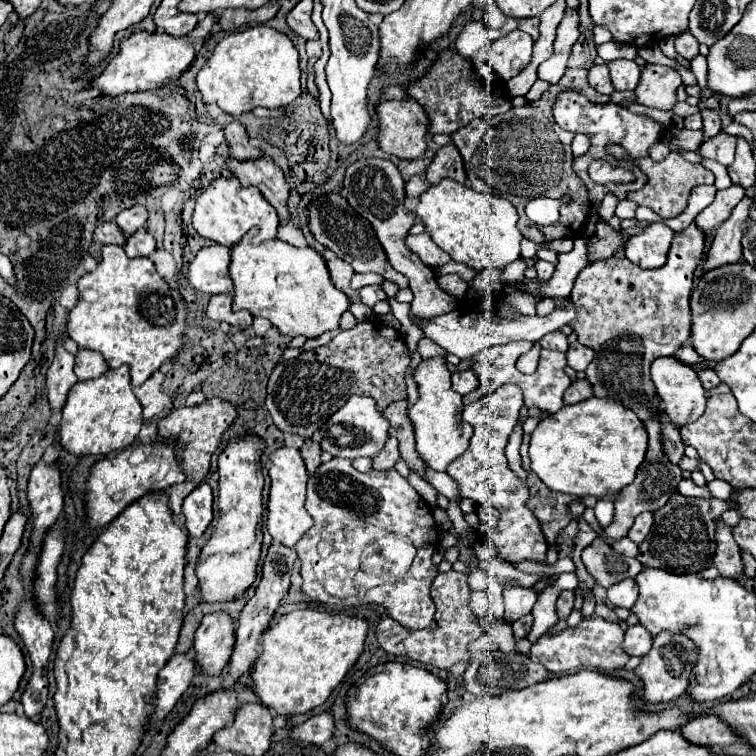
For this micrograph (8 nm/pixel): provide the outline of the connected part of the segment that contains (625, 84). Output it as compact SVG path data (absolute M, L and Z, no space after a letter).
M613 60L607 64L611 72L611 82L615 90L635 90L639 84L641 68L635 64L635 60Z

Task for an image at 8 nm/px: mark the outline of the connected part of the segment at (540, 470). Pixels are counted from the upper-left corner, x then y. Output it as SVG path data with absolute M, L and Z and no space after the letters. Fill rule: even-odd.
M591 396L575 406L565 406L555 414L543 418L539 426L533 430L529 442L531 470L539 476L539 480L553 492L565 492L579 498L587 494L597 498L615 496L623 486L633 482L637 468L645 460L645 452L647 452L647 432L643 420L623 404L597 396Z

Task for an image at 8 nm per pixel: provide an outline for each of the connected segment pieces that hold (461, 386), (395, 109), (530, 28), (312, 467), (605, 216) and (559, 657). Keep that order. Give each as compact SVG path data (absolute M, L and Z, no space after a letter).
M465 370L465 372L455 372L451 376L451 382L453 382L453 390L459 392L459 394L469 394L471 390L477 388L479 380L475 376L473 370Z
M381 100L375 106L377 118L379 118L379 148L391 156L413 160L421 158L425 154L425 138L427 138L427 114L415 100Z
M531 16L529 20L519 20L519 30L527 32L533 40L537 40L539 38L539 18Z
M305 440L305 444L301 446L301 456L303 456L303 460L305 460L307 472L313 474L313 472L319 468L319 464L321 464L321 460L319 460L319 456L321 456L319 444L313 442L313 440Z
M605 196L601 208L599 208L599 220L603 224L609 224L609 220L613 218L615 214L615 206L617 206L617 198L615 196Z
M597 614L585 616L575 628L565 628L561 632L547 632L531 646L531 660L543 664L551 674L573 674L579 670L597 670L597 672L613 672L627 664L629 656L621 650L623 630L619 624L607 622Z

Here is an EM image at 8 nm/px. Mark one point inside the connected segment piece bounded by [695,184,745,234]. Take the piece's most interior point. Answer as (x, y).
(726, 200)

